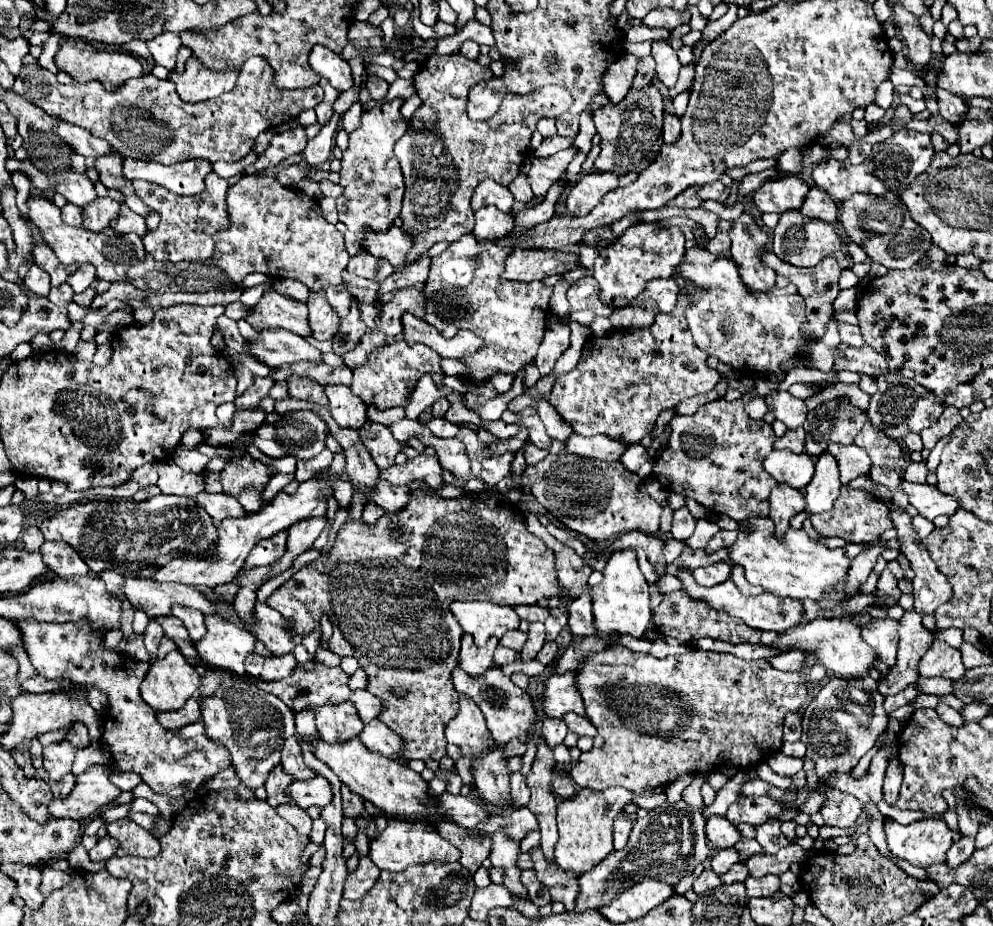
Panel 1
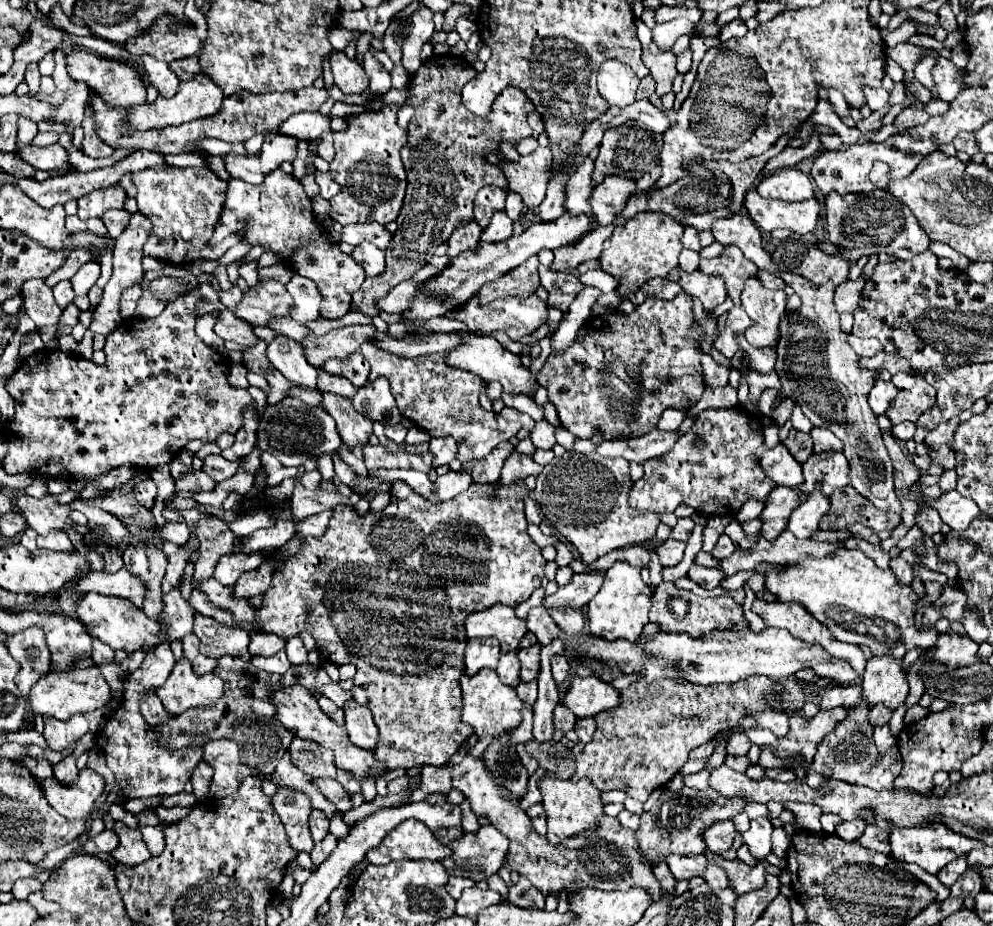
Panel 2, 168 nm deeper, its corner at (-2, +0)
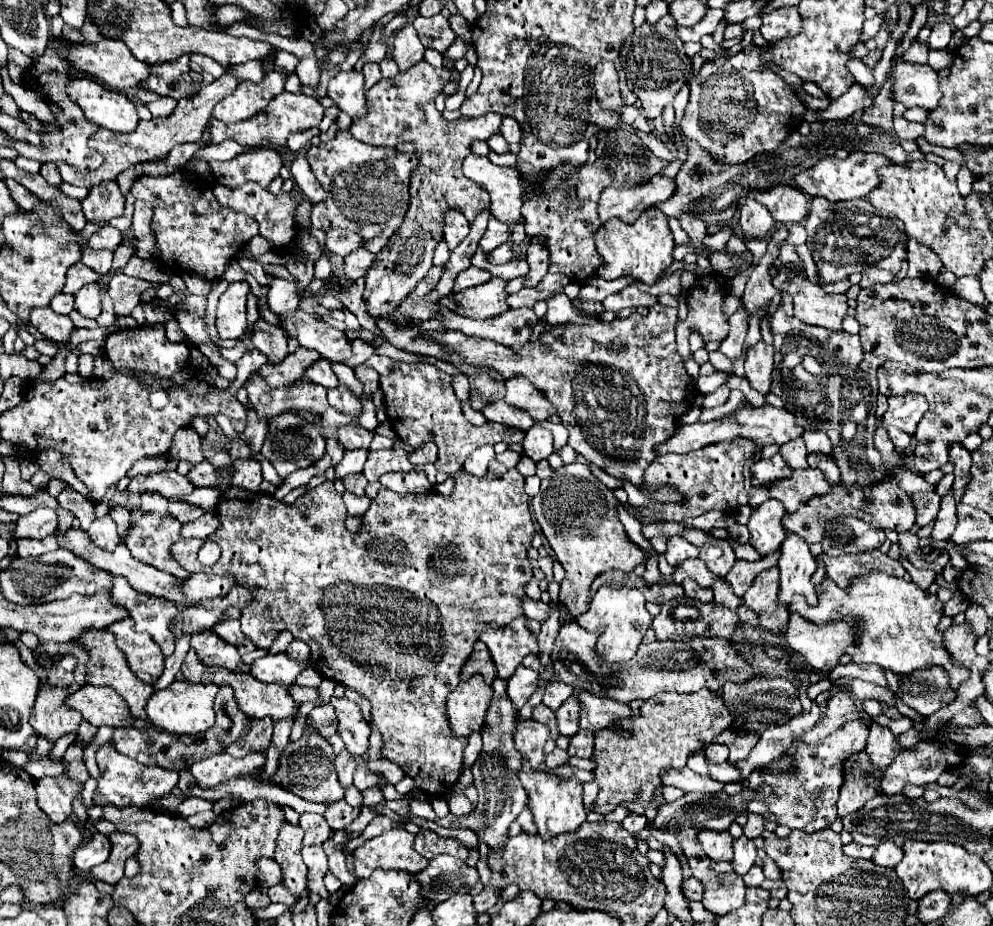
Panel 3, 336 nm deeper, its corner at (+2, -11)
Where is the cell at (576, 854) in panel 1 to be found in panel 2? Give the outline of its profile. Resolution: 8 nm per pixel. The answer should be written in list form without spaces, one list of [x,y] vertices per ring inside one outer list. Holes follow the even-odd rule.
[[[544,776],[538,780],[538,786],[542,792],[542,806],[548,818],[546,838],[550,840],[552,846],[558,848],[566,838],[572,838],[578,832],[588,832],[598,828],[598,818],[604,816],[604,802],[600,798],[600,790],[594,784],[590,784],[590,780],[580,780],[574,784],[568,780]]]

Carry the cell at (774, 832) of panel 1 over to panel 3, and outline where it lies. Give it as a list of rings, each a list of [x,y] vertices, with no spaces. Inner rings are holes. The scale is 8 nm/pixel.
[[[738,837],[734,839],[734,859],[732,859],[732,867],[738,875],[744,875],[756,861],[756,847],[754,841],[748,837]]]

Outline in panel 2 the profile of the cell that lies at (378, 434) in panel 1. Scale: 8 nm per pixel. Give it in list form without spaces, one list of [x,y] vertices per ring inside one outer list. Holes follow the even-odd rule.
[[[380,378],[372,382],[370,386],[358,388],[352,402],[354,402],[356,412],[372,422],[382,422],[384,426],[388,426],[395,425],[402,420],[400,411],[396,408],[394,396],[390,392],[388,380]]]

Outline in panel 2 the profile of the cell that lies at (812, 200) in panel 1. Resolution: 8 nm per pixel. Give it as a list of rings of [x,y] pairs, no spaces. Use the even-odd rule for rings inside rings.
[[[756,190],[746,192],[744,206],[748,216],[762,232],[786,228],[792,232],[812,232],[820,220],[820,202],[810,198],[804,202],[782,202],[774,198],[762,198]]]

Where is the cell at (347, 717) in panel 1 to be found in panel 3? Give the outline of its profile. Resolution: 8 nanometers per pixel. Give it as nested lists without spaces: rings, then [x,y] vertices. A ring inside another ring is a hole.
[[[330,703],[314,707],[310,711],[310,715],[306,717],[306,721],[326,739],[336,733],[336,713],[334,713],[334,707]]]

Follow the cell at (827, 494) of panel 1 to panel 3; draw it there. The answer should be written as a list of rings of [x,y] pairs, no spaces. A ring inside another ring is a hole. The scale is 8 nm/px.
[[[790,533],[788,539],[782,543],[780,559],[778,559],[778,569],[780,569],[780,583],[778,583],[778,603],[780,605],[790,605],[794,595],[804,595],[810,605],[816,605],[816,589],[810,581],[812,573],[816,571],[816,561],[810,555],[808,543]]]

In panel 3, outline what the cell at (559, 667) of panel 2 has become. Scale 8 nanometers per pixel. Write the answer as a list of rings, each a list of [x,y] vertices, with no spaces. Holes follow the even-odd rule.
[[[556,681],[556,683],[552,683],[552,685],[548,687],[542,703],[544,703],[546,707],[550,707],[552,711],[556,711],[570,695],[572,695],[572,687],[566,685],[566,683],[562,683],[562,681]]]

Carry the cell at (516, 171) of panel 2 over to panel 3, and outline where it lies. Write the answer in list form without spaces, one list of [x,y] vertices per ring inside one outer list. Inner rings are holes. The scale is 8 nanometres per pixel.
[[[470,153],[462,165],[464,175],[490,193],[490,213],[502,223],[522,221],[520,199],[520,171],[514,167],[498,167],[488,157],[476,157]]]

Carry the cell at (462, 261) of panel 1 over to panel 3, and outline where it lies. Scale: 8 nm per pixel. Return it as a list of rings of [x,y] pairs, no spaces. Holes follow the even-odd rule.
[[[448,209],[444,215],[444,241],[448,243],[448,249],[460,245],[460,241],[468,235],[468,219],[458,209]]]

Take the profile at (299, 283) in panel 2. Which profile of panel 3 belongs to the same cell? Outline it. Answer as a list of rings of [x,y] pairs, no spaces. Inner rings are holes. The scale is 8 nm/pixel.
[[[274,277],[268,283],[268,305],[274,313],[286,313],[286,309],[296,309],[298,307],[298,295],[296,295],[296,285],[284,279]]]

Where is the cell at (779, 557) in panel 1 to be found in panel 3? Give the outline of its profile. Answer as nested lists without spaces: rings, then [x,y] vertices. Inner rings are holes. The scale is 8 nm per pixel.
[[[878,571],[874,575],[864,575],[862,579],[854,579],[848,591],[834,585],[834,581],[824,579],[816,587],[816,593],[818,593],[816,607],[810,607],[806,599],[802,599],[800,595],[790,605],[790,613],[800,613],[804,619],[810,619],[818,625],[838,619],[850,623],[862,639],[860,645],[854,645],[850,647],[850,651],[846,651],[848,655],[852,655],[854,663],[876,663],[898,675],[908,675],[916,669],[942,667],[948,673],[948,685],[954,691],[958,691],[960,683],[970,677],[968,667],[960,667],[952,661],[950,653],[944,647],[944,637],[938,631],[940,617],[944,615],[942,601],[930,591],[920,589],[916,583],[892,575],[882,575]],[[836,607],[846,607],[850,611],[850,617],[840,617],[836,613]]]

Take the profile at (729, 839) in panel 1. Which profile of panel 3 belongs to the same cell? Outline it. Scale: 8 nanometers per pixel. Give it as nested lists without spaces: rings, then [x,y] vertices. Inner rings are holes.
[[[700,829],[698,839],[704,847],[704,851],[710,855],[714,861],[730,861],[732,859],[732,837],[728,831],[710,831],[710,829]]]

